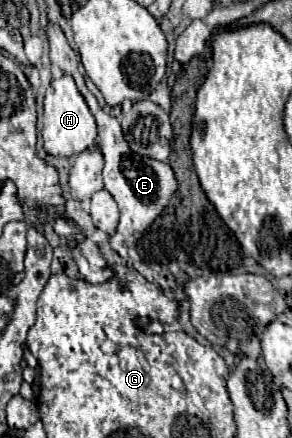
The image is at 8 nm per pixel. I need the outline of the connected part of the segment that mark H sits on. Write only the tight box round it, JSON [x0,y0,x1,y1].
[42,75,98,157]

